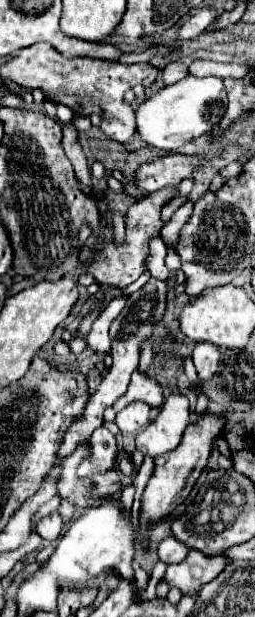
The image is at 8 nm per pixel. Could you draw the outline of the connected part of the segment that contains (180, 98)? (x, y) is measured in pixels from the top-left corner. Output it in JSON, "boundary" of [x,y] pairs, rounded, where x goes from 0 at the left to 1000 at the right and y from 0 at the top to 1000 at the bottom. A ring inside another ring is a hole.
{"boundary":[[[722,125],[675,138],[635,141],[612,154],[557,164],[533,177],[533,216],[549,225],[612,241],[635,245],[690,245],[737,229],[776,225],[784,219],[816,216],[855,196],[878,190],[886,180],[886,147],[871,128],[855,125]]]}

